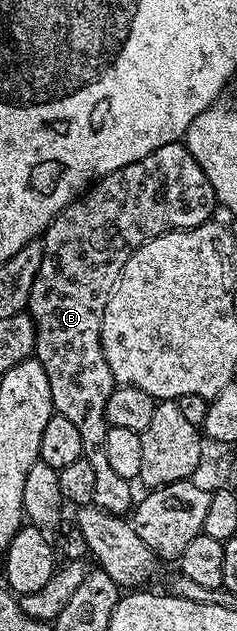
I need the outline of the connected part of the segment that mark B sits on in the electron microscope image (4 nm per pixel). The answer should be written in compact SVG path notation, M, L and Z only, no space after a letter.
M182 142L170 143L161 145L161 149L149 153L149 157L141 157L141 161L125 165L92 183L79 198L71 200L71 204L47 226L41 236L43 260L26 306L31 320L35 322L34 358L45 369L45 377L49 377L54 414L66 417L76 427L77 433L81 433L83 458L93 465L93 504L112 515L123 517L132 510L133 483L114 472L109 465L109 456L105 454L108 428L105 405L117 386L103 352L105 305L115 292L119 275L132 251L153 237L164 235L166 231L184 231L208 222L214 216L211 215L214 211L217 211L217 204L209 177L201 173L201 165L193 161L193 155L186 145Z

